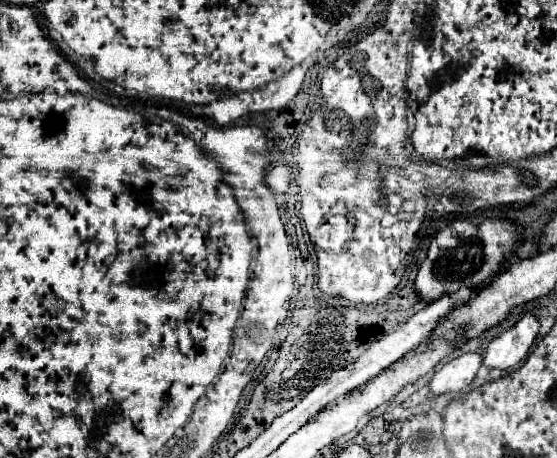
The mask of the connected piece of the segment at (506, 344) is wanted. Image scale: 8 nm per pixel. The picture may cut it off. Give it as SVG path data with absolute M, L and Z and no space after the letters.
M527 313L507 333L489 343L483 355L483 365L501 371L515 369L517 363L521 363L529 353L537 333L539 333L539 321L531 313Z

